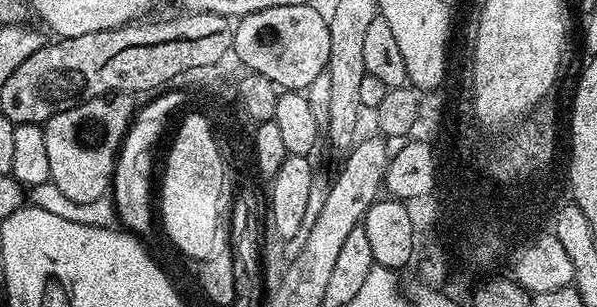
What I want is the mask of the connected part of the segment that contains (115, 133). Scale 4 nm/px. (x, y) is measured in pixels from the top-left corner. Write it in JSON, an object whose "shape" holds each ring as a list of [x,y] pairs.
{"shape":[[[112,93],[98,99],[86,99],[76,107],[57,113],[52,119],[42,124],[44,131],[46,155],[49,157],[50,182],[71,203],[95,203],[103,194],[108,194],[112,186],[112,175],[115,169],[116,155],[131,126],[132,118],[137,111],[137,104],[127,93]]]}

